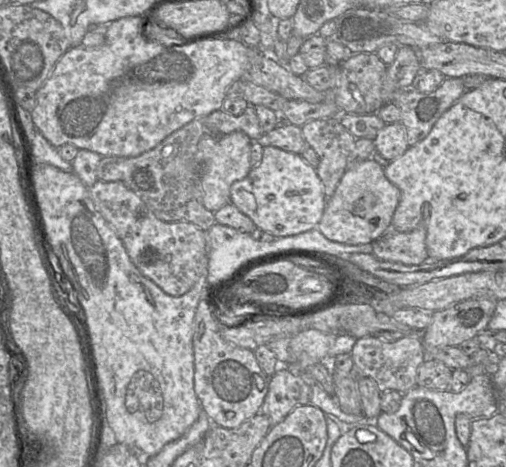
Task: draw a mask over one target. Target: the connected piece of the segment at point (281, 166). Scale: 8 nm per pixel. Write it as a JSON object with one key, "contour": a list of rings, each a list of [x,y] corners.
{"contour":[[[265,146],[260,164],[246,178],[231,185],[231,203],[275,238],[293,236],[317,228],[326,206],[323,184],[316,168],[299,154]]]}

